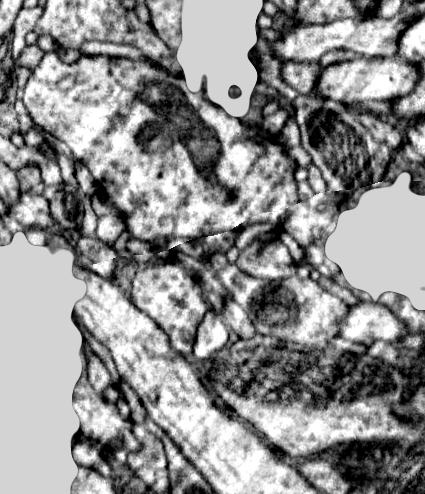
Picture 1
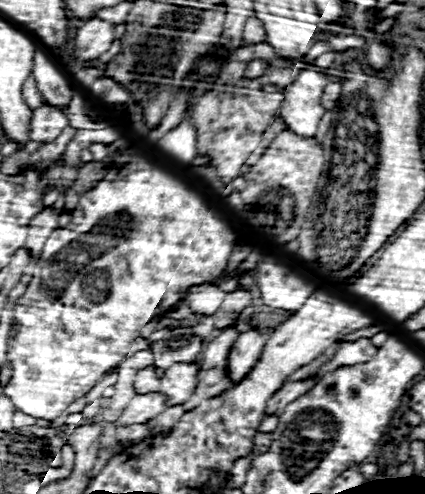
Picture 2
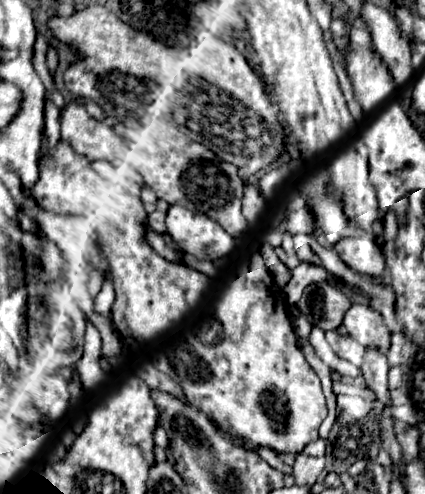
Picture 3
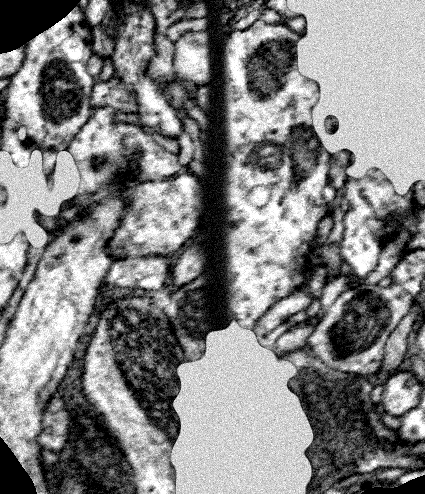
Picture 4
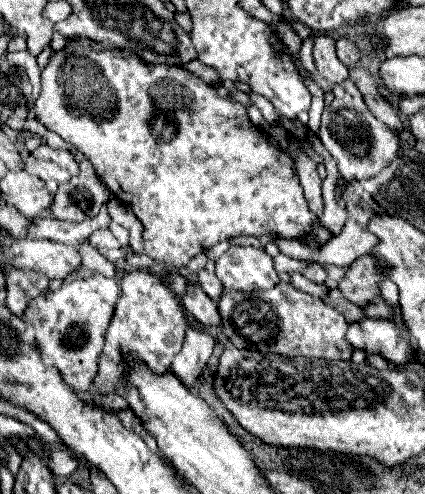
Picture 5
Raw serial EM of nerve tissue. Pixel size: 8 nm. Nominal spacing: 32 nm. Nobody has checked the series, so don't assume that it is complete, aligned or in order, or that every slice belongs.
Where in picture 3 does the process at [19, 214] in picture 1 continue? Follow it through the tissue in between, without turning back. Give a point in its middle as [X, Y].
[363, 323]

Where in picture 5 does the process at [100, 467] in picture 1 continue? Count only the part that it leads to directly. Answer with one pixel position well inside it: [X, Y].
[62, 464]

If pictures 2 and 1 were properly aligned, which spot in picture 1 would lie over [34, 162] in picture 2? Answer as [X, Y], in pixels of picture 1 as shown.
[265, 63]

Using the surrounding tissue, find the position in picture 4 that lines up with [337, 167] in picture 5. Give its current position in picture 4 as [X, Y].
[316, 325]

